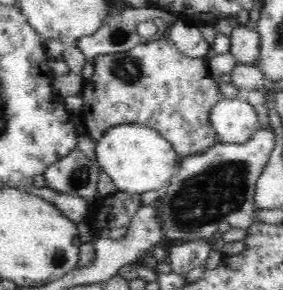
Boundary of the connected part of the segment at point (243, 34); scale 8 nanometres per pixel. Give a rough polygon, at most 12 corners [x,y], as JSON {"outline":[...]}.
{"outline":[[254,25],[235,27],[229,53],[236,64],[254,65],[260,37]]}

